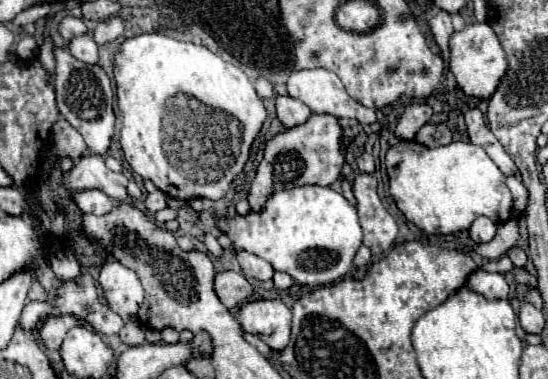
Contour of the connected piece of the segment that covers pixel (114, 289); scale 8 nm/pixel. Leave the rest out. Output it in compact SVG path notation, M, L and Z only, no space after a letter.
M108 261L100 267L98 285L110 309L114 309L126 321L136 319L136 311L144 299L144 289L134 271L116 261Z

